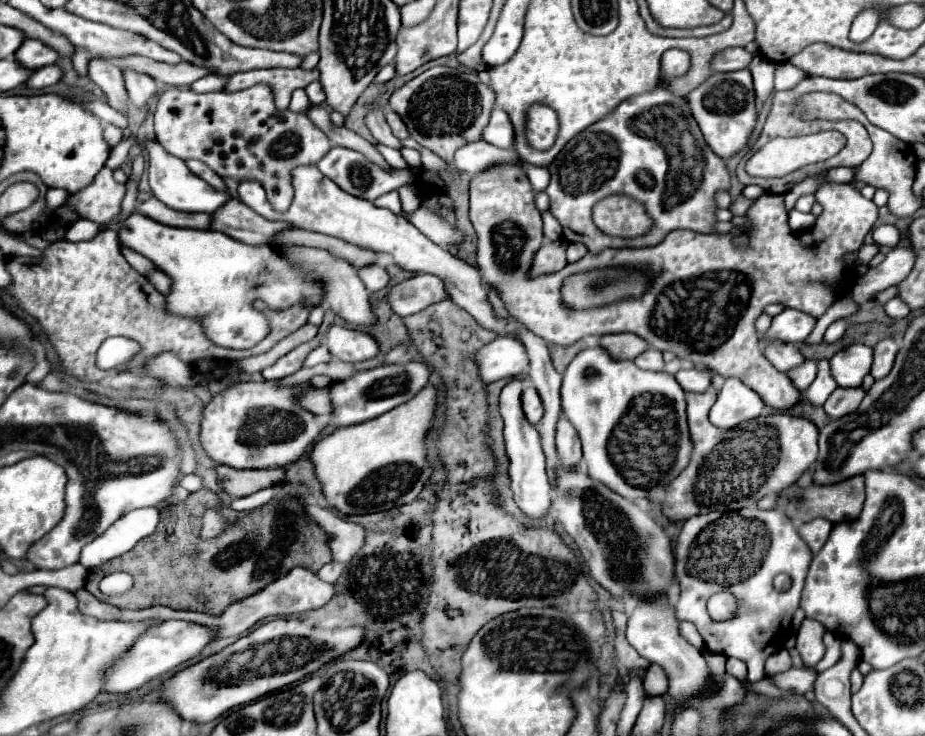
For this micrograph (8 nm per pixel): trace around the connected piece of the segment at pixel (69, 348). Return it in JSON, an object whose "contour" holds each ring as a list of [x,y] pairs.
{"contour":[[[105,230],[96,237],[93,237],[93,239],[81,241],[81,243],[69,243],[69,241],[65,241],[65,243],[53,243],[51,247],[47,247],[43,251],[43,257],[37,259],[37,263],[29,263],[29,261],[35,261],[35,259],[29,259],[29,257],[13,257],[13,259],[7,259],[7,269],[9,269],[9,273],[15,279],[15,283],[7,289],[7,293],[13,295],[21,303],[21,307],[39,321],[41,329],[47,333],[47,339],[57,349],[63,369],[69,375],[75,375],[75,377],[79,377],[83,381],[101,381],[107,375],[115,375],[117,373],[115,369],[113,371],[101,371],[95,365],[95,353],[97,353],[99,345],[107,337],[127,337],[127,339],[133,339],[133,341],[137,341],[141,345],[141,351],[139,351],[139,357],[141,359],[139,359],[139,363],[135,367],[139,367],[143,359],[147,359],[151,355],[157,355],[161,351],[173,351],[183,361],[187,361],[187,363],[191,361],[195,365],[199,359],[235,361],[235,359],[243,359],[243,357],[265,353],[279,339],[283,339],[285,335],[289,335],[295,329],[299,329],[301,325],[305,325],[307,323],[307,317],[309,317],[309,305],[307,303],[297,303],[297,305],[291,305],[291,307],[287,307],[283,311],[273,311],[263,301],[253,301],[255,309],[259,309],[261,313],[265,313],[265,317],[269,319],[271,333],[265,337],[265,341],[261,341],[253,349],[247,349],[247,351],[223,349],[223,347],[215,345],[213,341],[209,341],[205,337],[203,327],[199,325],[197,319],[177,317],[177,315],[167,313],[167,309],[165,309],[165,297],[147,281],[147,277],[139,275],[125,261],[125,257],[121,255],[121,251],[119,251],[118,232],[114,230]]]}

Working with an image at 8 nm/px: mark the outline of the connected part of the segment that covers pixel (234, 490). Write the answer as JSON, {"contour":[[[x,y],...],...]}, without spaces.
{"contour":[[[219,465],[217,475],[221,487],[231,497],[247,497],[285,481],[285,469],[233,469],[227,465]]]}

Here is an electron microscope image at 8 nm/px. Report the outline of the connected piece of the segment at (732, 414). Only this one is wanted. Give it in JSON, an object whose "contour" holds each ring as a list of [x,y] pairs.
{"contour":[[[729,377],[711,407],[709,421],[721,429],[733,429],[743,421],[755,419],[765,411],[763,399],[741,379]]]}

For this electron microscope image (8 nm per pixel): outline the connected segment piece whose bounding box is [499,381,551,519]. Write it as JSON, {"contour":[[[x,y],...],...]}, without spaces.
{"contour":[[[511,381],[503,387],[501,395],[499,395],[499,413],[503,417],[505,423],[505,447],[507,447],[507,455],[509,455],[509,475],[511,475],[511,489],[515,493],[515,503],[521,507],[521,511],[525,515],[529,515],[531,519],[539,519],[543,517],[549,507],[551,507],[551,485],[547,481],[547,473],[545,473],[545,455],[541,449],[541,441],[539,441],[539,433],[537,429],[527,421],[523,409],[521,409],[521,393],[523,393],[523,381]]]}

